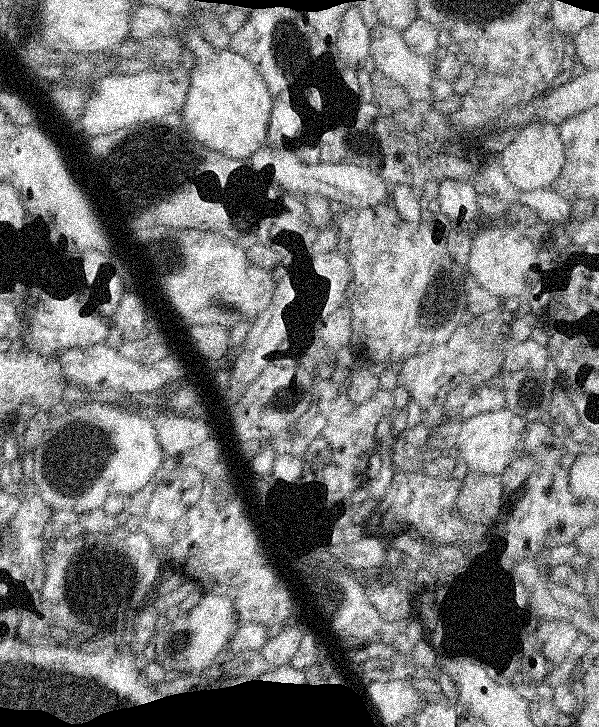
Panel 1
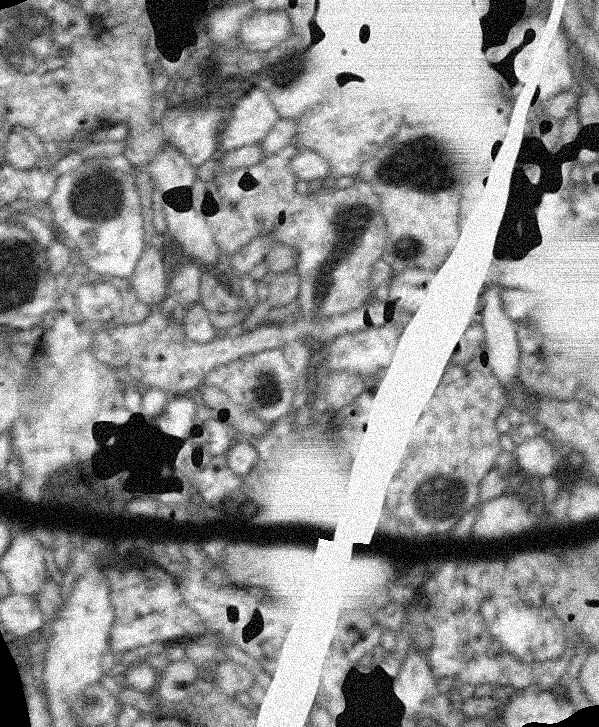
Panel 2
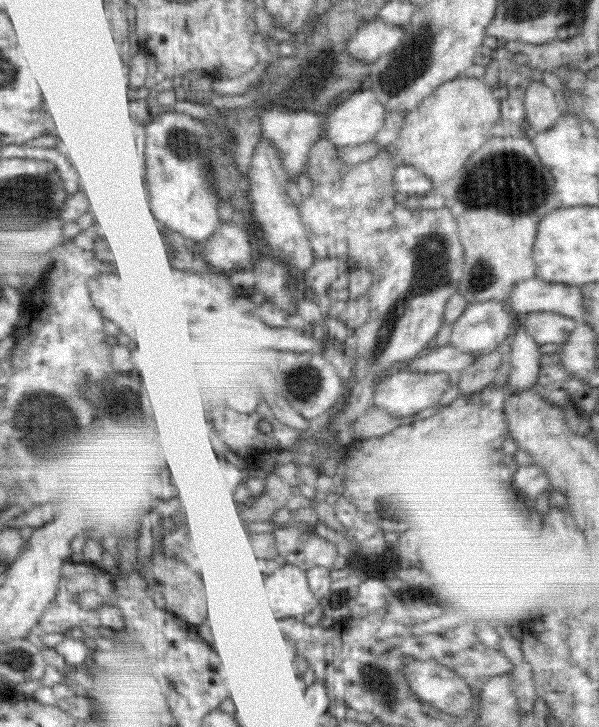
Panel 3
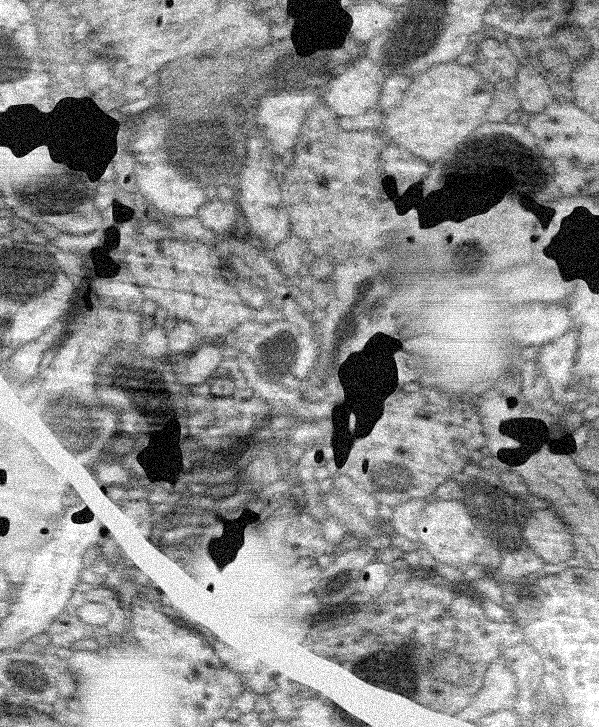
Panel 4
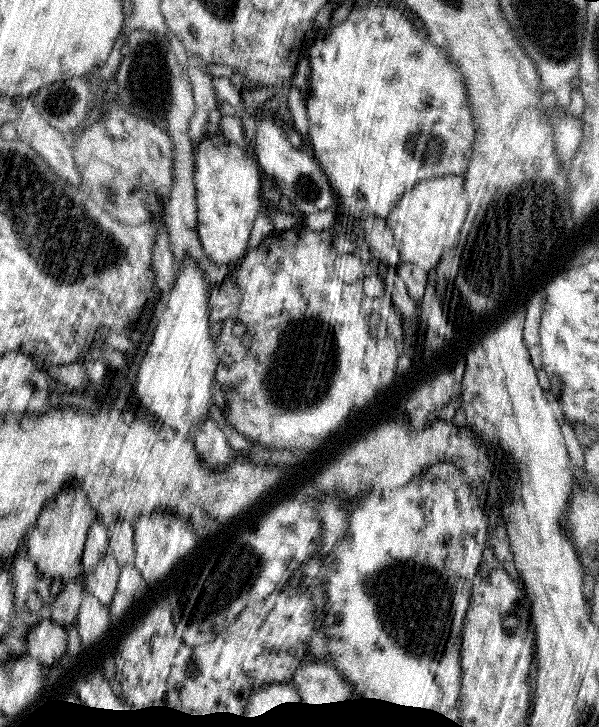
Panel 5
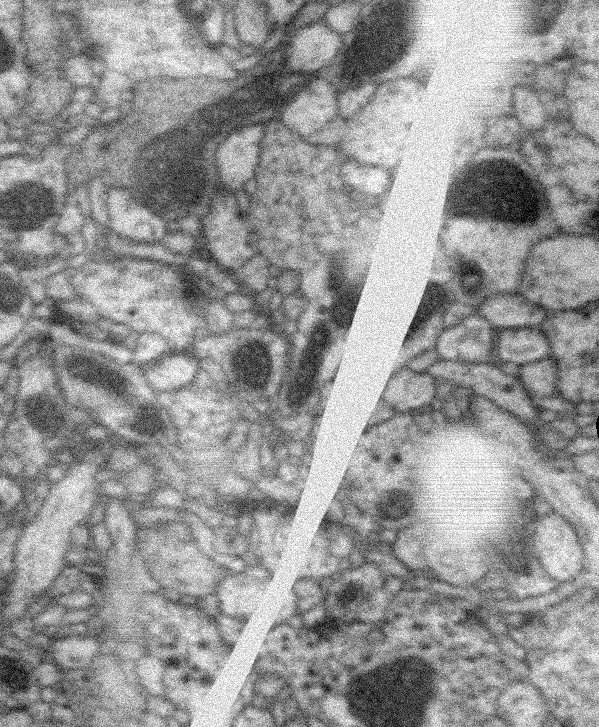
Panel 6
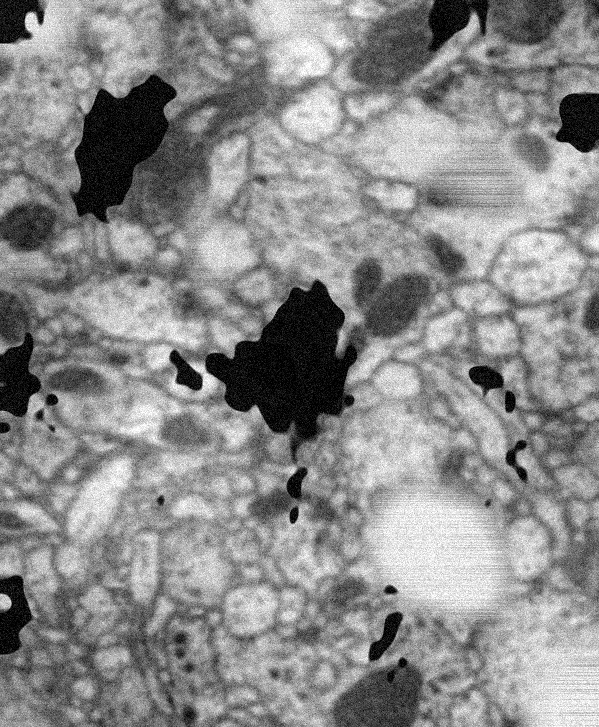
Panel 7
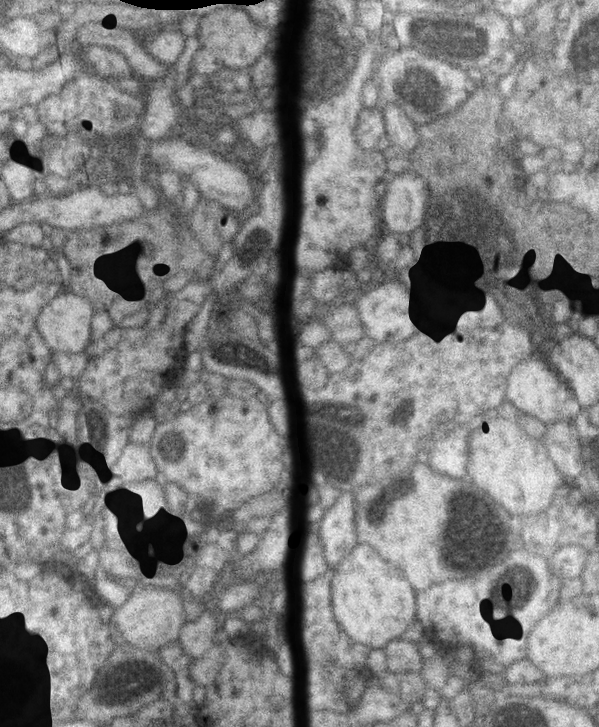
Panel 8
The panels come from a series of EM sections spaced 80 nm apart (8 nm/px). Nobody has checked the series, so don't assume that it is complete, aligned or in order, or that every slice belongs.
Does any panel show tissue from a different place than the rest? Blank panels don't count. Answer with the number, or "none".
5

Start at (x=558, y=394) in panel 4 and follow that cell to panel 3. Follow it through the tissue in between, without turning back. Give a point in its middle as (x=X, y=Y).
(x=575, y=354)

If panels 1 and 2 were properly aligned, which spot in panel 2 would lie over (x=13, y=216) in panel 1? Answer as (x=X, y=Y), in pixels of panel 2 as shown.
(x=273, y=35)

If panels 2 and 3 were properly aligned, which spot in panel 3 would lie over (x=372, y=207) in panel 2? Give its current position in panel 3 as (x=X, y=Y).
(x=455, y=232)

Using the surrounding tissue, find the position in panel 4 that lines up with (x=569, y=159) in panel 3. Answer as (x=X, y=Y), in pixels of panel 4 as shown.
(x=566, y=148)

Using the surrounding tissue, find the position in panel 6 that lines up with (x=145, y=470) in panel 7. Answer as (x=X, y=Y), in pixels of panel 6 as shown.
(x=119, y=460)

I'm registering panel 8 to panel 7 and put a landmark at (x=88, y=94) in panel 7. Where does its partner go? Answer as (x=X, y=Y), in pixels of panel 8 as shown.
(x=554, y=162)

